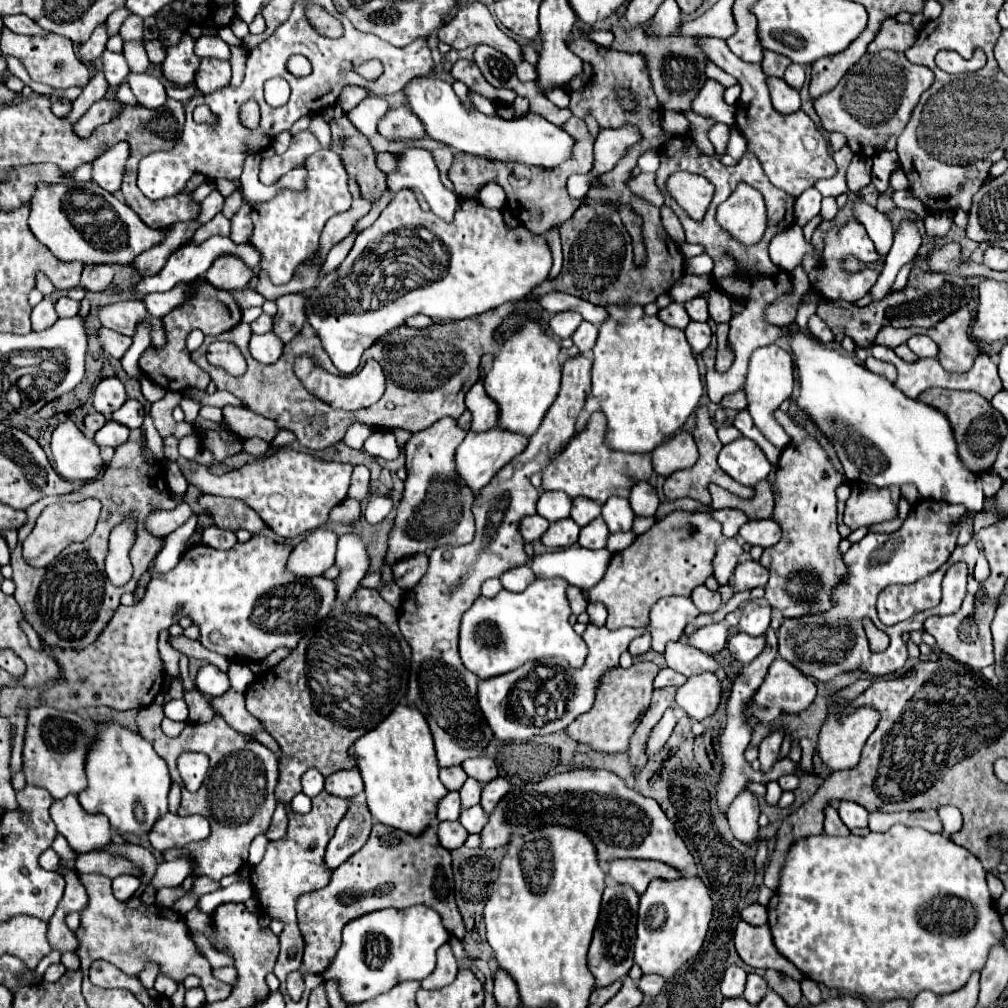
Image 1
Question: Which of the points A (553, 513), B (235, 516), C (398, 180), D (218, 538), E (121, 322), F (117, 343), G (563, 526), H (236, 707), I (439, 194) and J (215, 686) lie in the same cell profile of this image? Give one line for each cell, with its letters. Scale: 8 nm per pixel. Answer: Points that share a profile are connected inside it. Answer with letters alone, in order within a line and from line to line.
A
B
C I
D
E
F
G
H
J

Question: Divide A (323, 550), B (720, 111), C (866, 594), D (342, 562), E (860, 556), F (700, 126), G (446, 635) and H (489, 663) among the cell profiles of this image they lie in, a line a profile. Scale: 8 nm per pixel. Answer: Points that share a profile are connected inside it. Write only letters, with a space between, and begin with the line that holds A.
A
B
C E
D
F
G
H

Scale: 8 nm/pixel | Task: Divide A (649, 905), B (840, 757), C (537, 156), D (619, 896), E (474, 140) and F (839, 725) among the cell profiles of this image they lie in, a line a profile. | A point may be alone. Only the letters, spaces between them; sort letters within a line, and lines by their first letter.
A
B F
C E
D

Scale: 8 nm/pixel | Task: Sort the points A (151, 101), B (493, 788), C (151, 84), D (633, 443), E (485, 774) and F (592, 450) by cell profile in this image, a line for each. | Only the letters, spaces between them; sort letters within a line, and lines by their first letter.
A C
B
D
E
F

